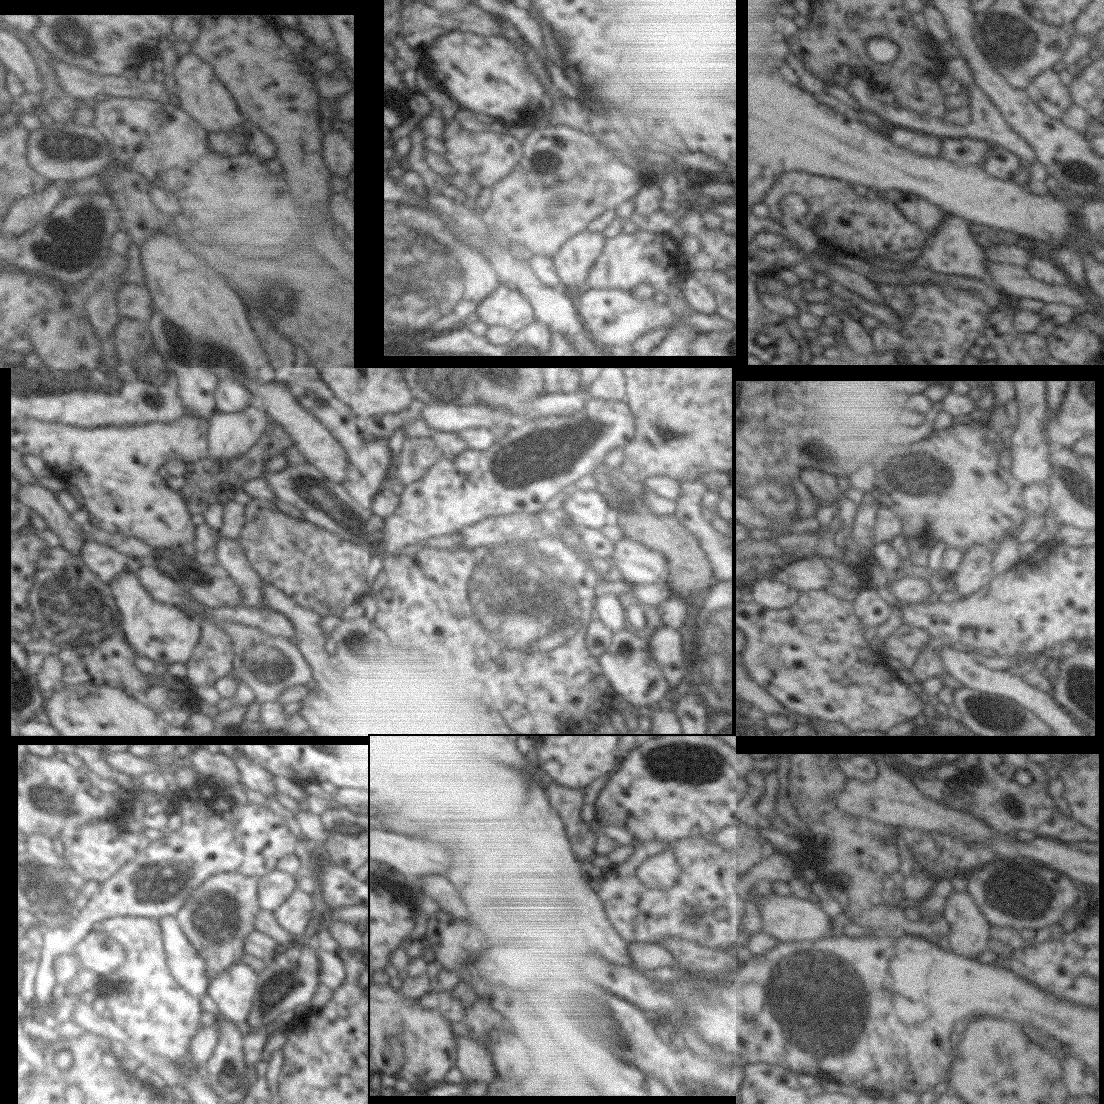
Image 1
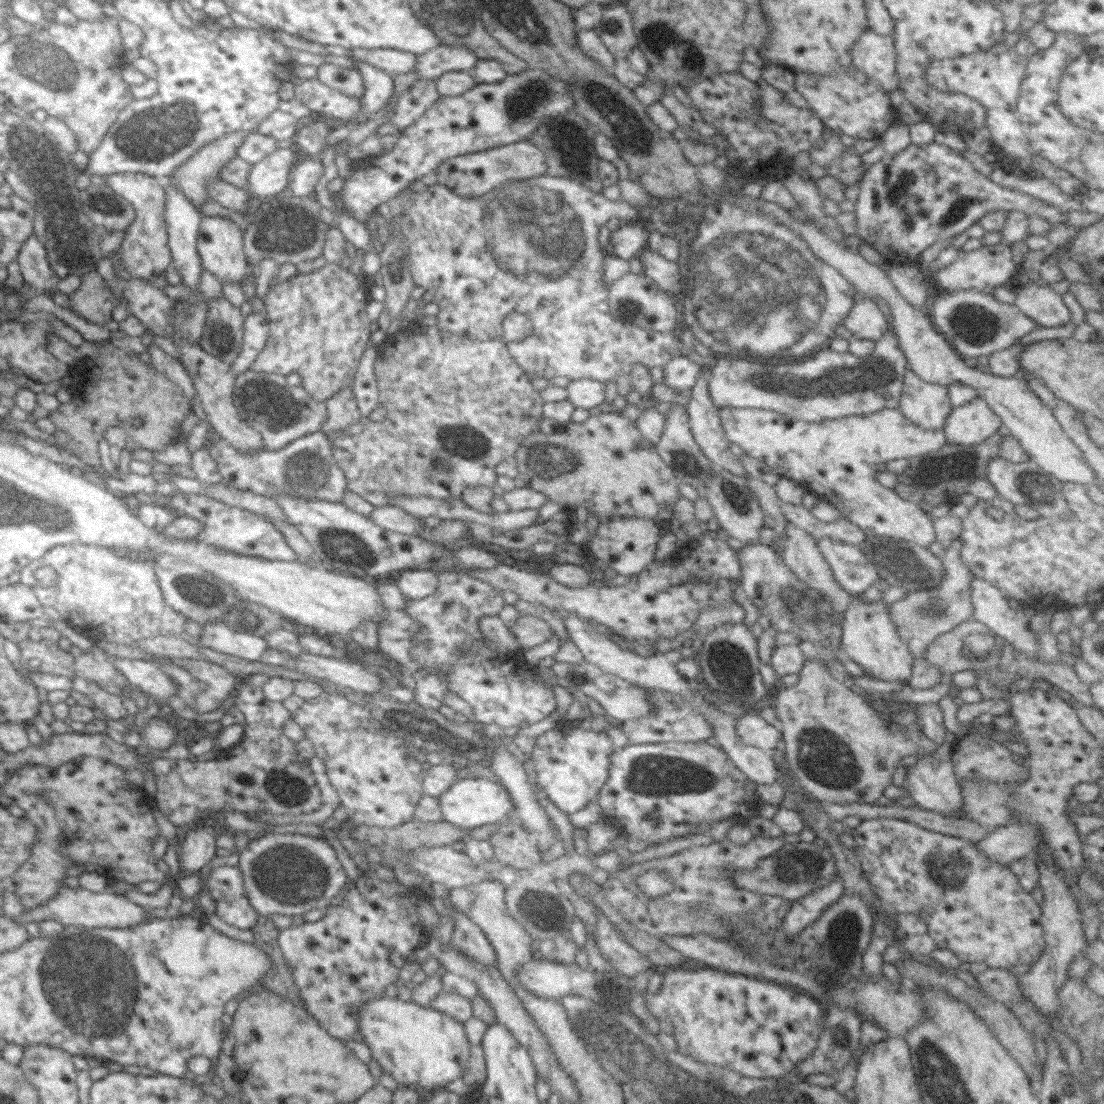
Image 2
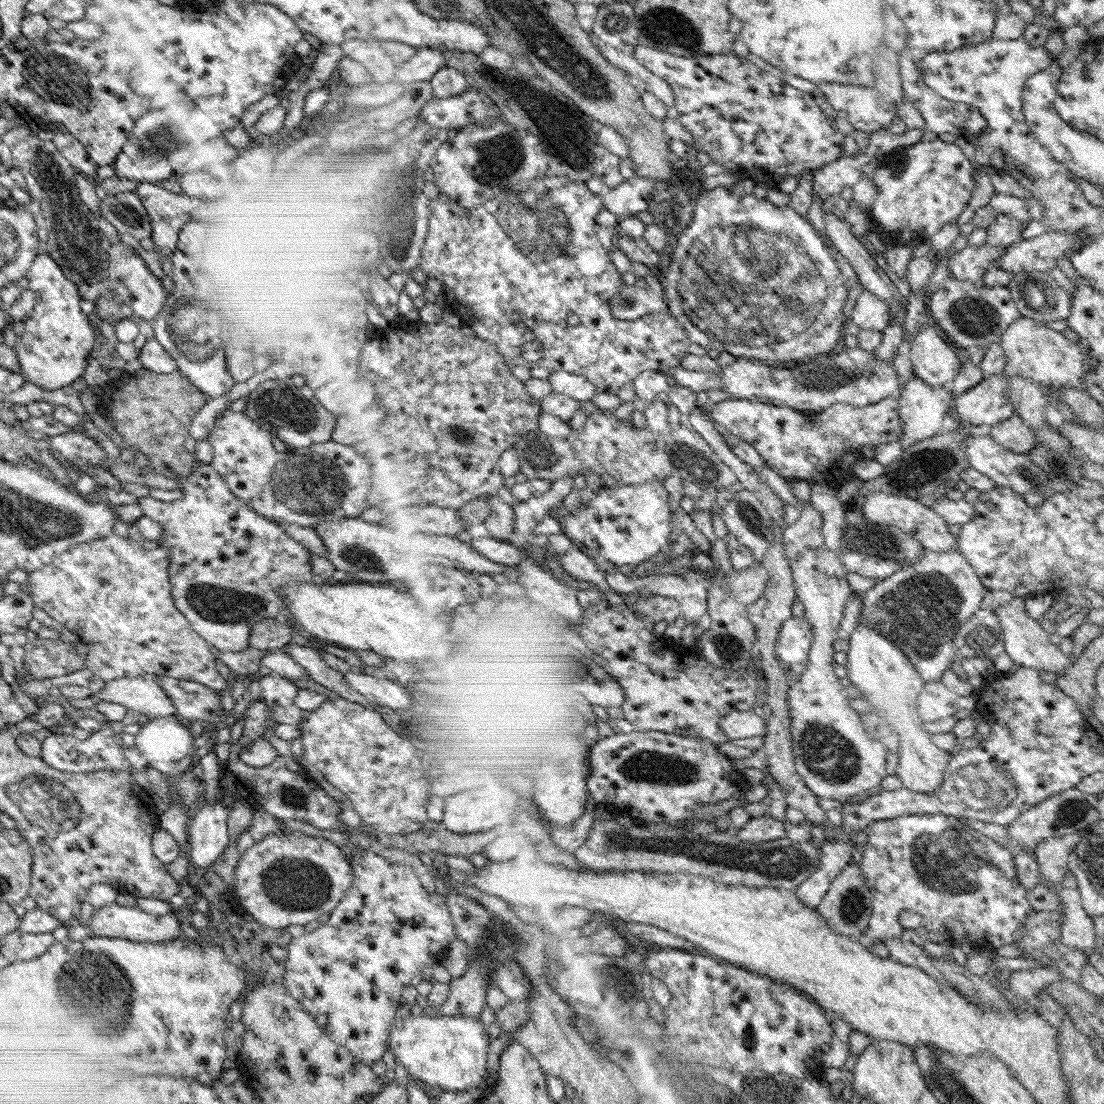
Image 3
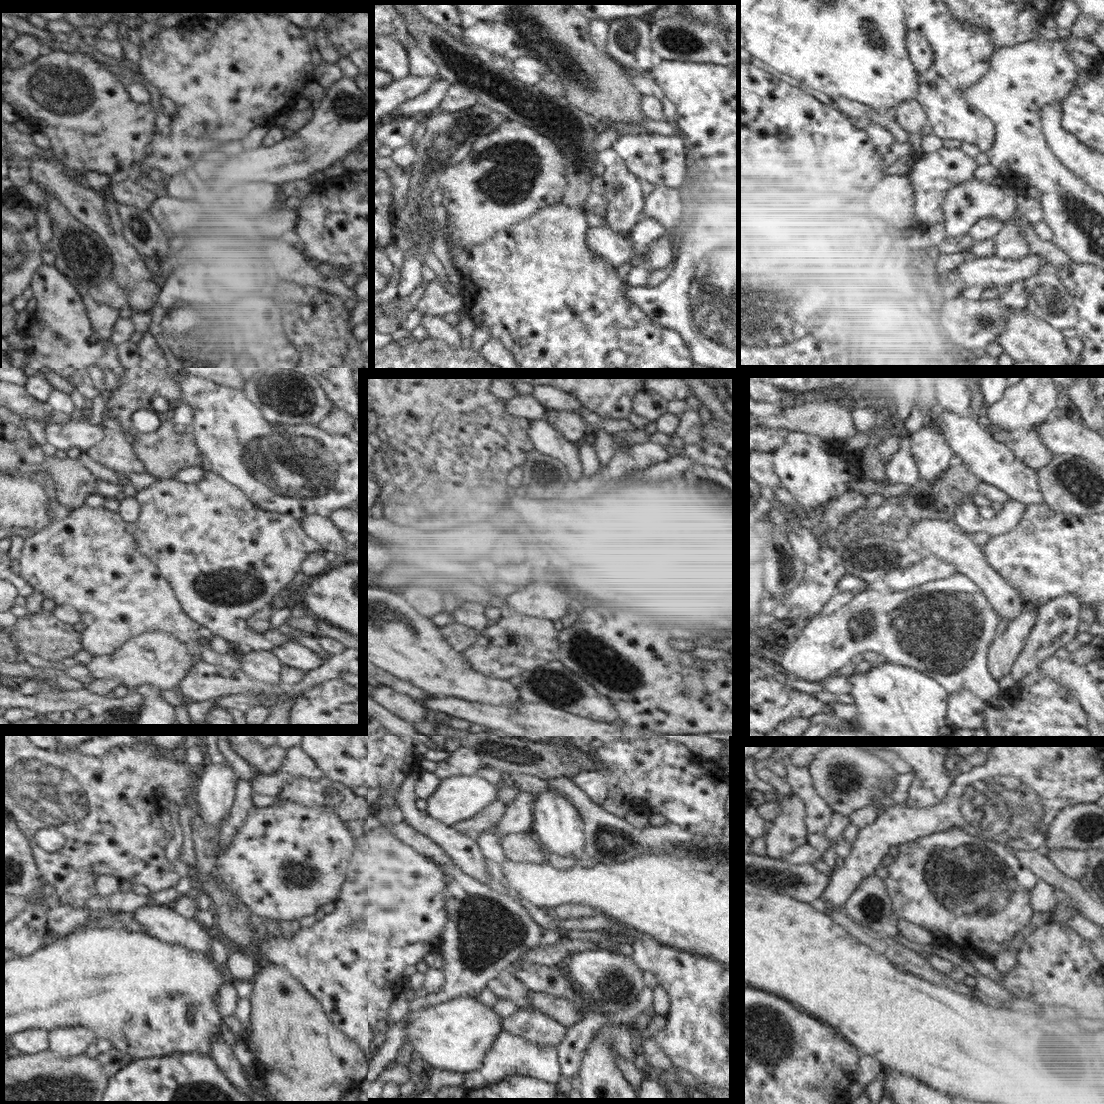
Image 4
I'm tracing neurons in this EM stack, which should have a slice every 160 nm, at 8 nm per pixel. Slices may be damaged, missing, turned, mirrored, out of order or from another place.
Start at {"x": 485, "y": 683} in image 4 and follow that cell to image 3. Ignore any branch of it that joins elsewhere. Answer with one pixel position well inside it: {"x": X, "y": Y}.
{"x": 362, "y": 617}

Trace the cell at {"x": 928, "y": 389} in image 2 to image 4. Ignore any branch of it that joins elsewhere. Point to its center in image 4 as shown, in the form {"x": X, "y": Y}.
{"x": 931, "y": 451}

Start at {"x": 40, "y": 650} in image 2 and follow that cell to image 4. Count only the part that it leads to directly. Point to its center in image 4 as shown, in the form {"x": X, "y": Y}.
{"x": 41, "y": 634}

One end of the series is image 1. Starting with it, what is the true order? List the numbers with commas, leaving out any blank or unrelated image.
1, 2, 3, 4

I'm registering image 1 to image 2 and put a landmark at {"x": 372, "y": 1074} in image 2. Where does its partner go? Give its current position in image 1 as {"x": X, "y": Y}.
{"x": 374, "y": 1065}

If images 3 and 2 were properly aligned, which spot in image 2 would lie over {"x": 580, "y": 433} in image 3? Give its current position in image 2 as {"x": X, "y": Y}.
{"x": 584, "y": 441}

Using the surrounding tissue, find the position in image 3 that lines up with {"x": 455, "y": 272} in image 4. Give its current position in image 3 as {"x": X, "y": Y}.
{"x": 445, "y": 259}

